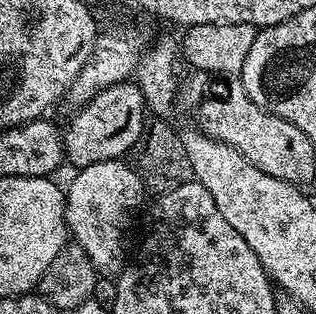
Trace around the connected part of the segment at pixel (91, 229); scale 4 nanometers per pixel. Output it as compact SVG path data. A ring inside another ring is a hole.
M112 158L82 166L65 190L65 225L72 241L87 252L87 260L102 275L113 276L126 265L125 233L133 226L133 213L147 195L141 175L128 161Z

